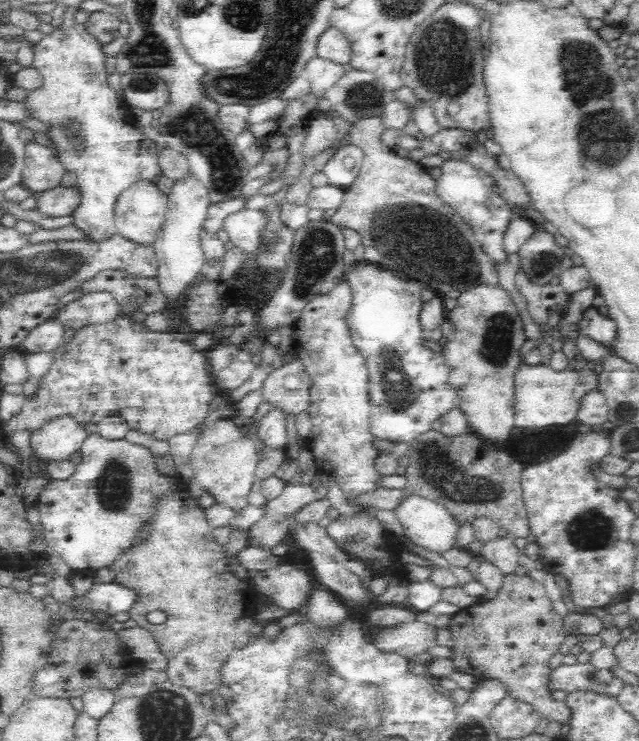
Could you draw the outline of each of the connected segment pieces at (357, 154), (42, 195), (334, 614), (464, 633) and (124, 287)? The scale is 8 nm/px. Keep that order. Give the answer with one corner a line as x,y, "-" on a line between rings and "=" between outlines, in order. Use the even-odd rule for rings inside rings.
354,145
338,148
323,167
328,185
346,188
354,182
360,170
363,153
=
62,185
39,192
36,197
36,212
42,216
72,215
74,209
79,205
81,194
78,187
64,187
=
318,581
311,586
306,605
307,616
325,629
340,624
351,615
345,600
=
510,573
505,575
502,588
494,598
490,600
480,599
479,602
471,606
459,609
448,626
452,634
452,664
459,672
466,672
480,682
484,680
495,680
505,688
505,694
510,701
515,701
519,705
527,702
534,707
543,718
549,721
556,720
560,724
566,724
571,710
565,701
558,701
552,698
552,688
550,688
550,678
553,668
550,667
551,654
560,647
562,638
566,633
562,631
562,617
552,606
552,601
547,595
547,591
541,582
533,580
531,577
=
101,270
99,273
96,273
94,278
90,278
90,280
82,282
80,286
76,286
76,289
73,291
76,292
76,290
80,290
80,292
96,292
103,290
111,292
114,300
119,304
121,314
134,312
137,308
139,308
139,310
146,308
146,310
144,310
146,314
154,314
154,312
162,311
165,307
165,298
159,293
160,289
158,289
156,278
141,278
128,274
122,270
-
132,297
136,297
136,299
138,299
138,306
130,306
128,304
128,301
131,301

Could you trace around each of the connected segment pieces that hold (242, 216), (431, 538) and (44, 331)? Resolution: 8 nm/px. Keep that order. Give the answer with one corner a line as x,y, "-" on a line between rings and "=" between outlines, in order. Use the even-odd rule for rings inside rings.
241,208
227,214
223,229
229,234
229,241
246,253
253,253
259,247
259,232
265,223
260,210
=
411,492
402,496
400,504
393,510
398,522
404,527
404,535
410,538
410,541
418,546
422,546
425,550
431,552
444,552
444,550
450,550
450,548
456,548
457,535
459,530
459,523
454,520
450,512
439,504
=
53,317
35,326
18,347
25,354
52,352
64,341
64,328

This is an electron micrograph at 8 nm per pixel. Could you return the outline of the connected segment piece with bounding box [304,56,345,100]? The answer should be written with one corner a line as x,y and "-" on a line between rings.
316,56
306,64
304,76
310,82
311,93
323,100
323,94
327,88
337,84
344,76
344,68
330,60

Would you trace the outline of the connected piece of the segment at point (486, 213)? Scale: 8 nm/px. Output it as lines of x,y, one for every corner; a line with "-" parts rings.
454,158
444,161
441,171
440,177
435,180
436,194
470,225
482,249
494,262
507,262
508,256
501,244
505,228
515,215
512,214
515,208
500,196
496,181
475,166

